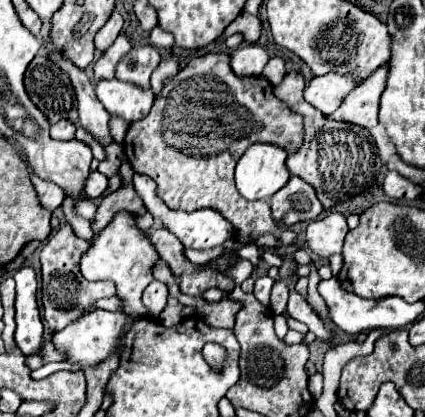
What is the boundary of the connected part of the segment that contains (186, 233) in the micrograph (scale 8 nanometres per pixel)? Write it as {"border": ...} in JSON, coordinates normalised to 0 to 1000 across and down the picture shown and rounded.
{"border":[[[318,417],[313,427],[318,436],[318,456],[322,465],[332,470],[332,480],[341,484],[346,504],[365,518],[365,528],[374,528],[393,552],[402,552],[426,580],[435,595],[454,595],[454,600],[492,600],[492,595],[511,595],[520,590],[525,580],[534,580],[539,571],[548,571],[548,542],[539,532],[529,532],[529,523],[511,508],[511,504],[496,504],[496,499],[478,499],[478,504],[459,504],[449,513],[440,508],[407,508],[388,494],[388,484],[379,484],[379,470],[369,465],[369,441],[351,427],[351,422],[336,422],[336,417]]]}

